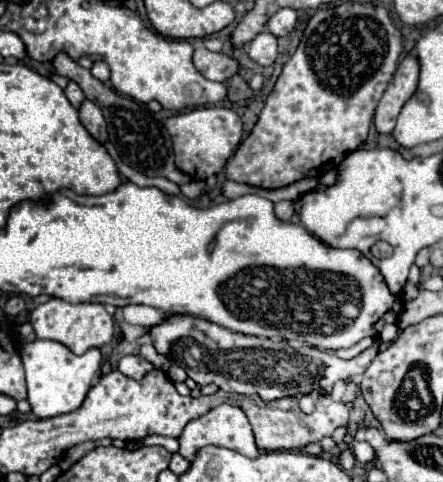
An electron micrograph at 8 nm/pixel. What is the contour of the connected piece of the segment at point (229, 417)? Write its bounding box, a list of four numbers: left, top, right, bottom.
[179,403,259,461]

